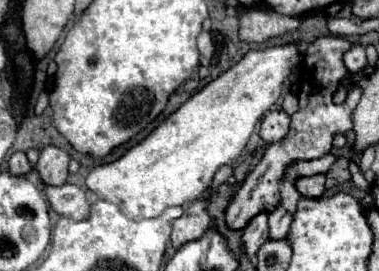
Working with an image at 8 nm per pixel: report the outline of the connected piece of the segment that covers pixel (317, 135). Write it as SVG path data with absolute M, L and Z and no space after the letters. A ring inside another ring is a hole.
M321 36L315 42L309 44L305 52L305 66L299 78L299 110L291 116L291 128L289 134L275 144L269 144L261 162L253 168L253 172L245 178L243 186L235 194L233 202L227 206L225 212L225 224L231 230L243 230L249 224L249 218L257 214L257 210L269 210L269 214L279 206L281 202L281 182L287 172L287 168L293 162L299 160L317 160L325 152L333 148L333 136L335 134L347 134L353 130L353 110L361 98L361 88L353 86L349 90L349 98L345 102L335 104L333 102L333 90L341 86L341 78L349 74L349 70L343 64L343 54L351 50L353 44L347 38L341 36Z

